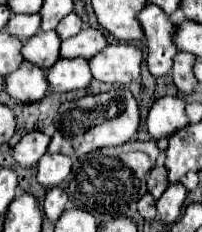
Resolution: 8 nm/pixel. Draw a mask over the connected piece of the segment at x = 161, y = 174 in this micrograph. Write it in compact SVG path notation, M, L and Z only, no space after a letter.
M153 167L147 175L147 189L153 193L155 199L161 197L161 193L167 189L169 179L167 179L167 169L165 167Z

